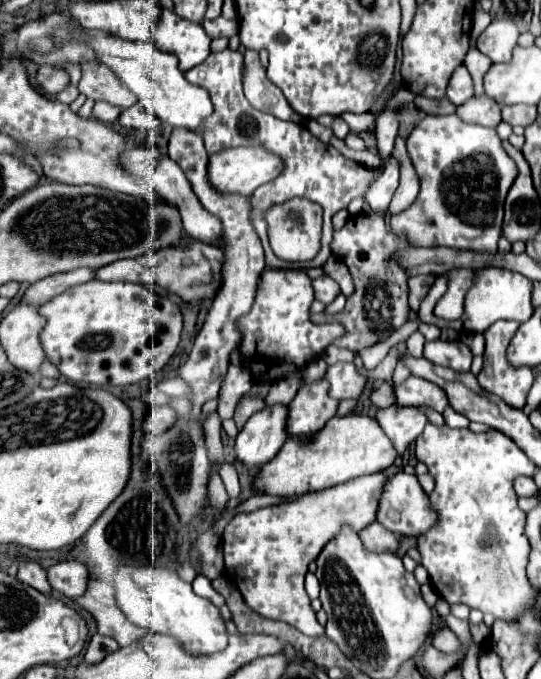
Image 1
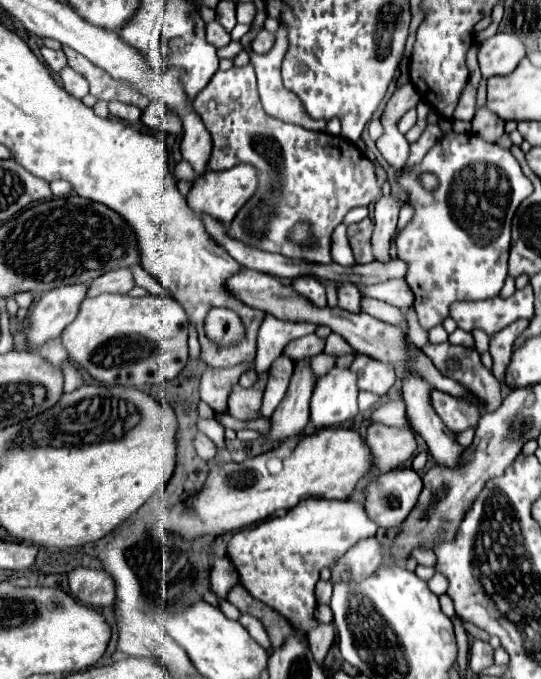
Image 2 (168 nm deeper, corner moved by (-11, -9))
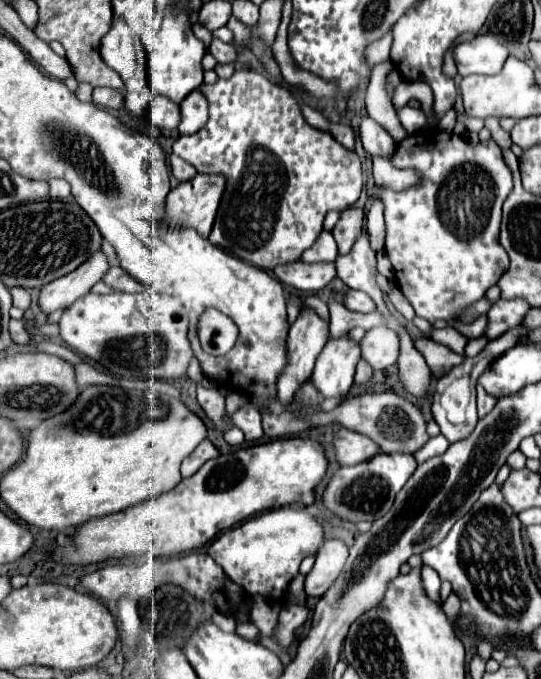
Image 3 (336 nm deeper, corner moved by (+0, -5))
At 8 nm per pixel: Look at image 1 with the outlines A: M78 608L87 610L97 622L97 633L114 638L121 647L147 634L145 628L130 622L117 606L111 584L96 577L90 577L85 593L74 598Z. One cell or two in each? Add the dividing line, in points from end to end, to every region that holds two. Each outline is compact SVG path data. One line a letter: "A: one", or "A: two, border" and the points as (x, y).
A: one

